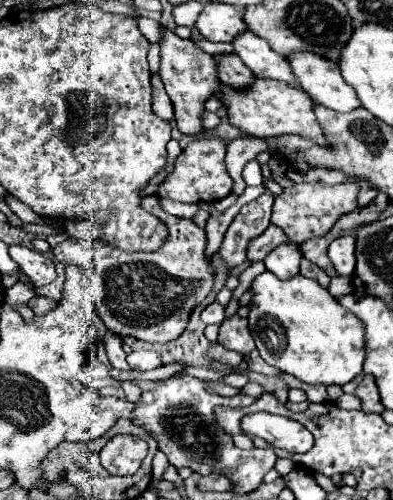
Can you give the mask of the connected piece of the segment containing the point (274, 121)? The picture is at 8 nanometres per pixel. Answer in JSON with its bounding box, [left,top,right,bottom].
[219,78,329,146]

